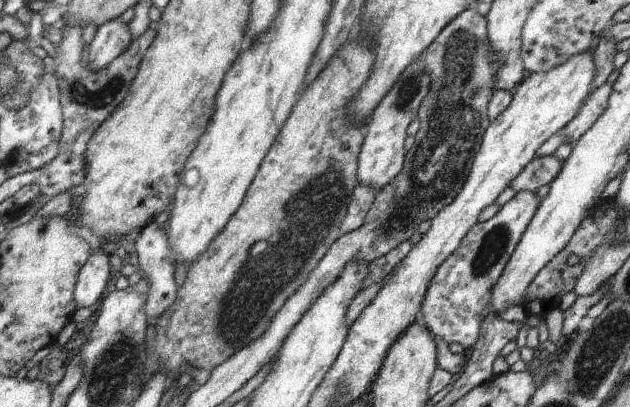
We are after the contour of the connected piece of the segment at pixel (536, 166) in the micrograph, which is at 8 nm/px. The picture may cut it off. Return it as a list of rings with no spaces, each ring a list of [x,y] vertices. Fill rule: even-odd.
[[[554,155],[536,157],[514,178],[510,188],[514,192],[520,190],[536,192],[540,186],[550,184],[560,174],[561,163]]]

